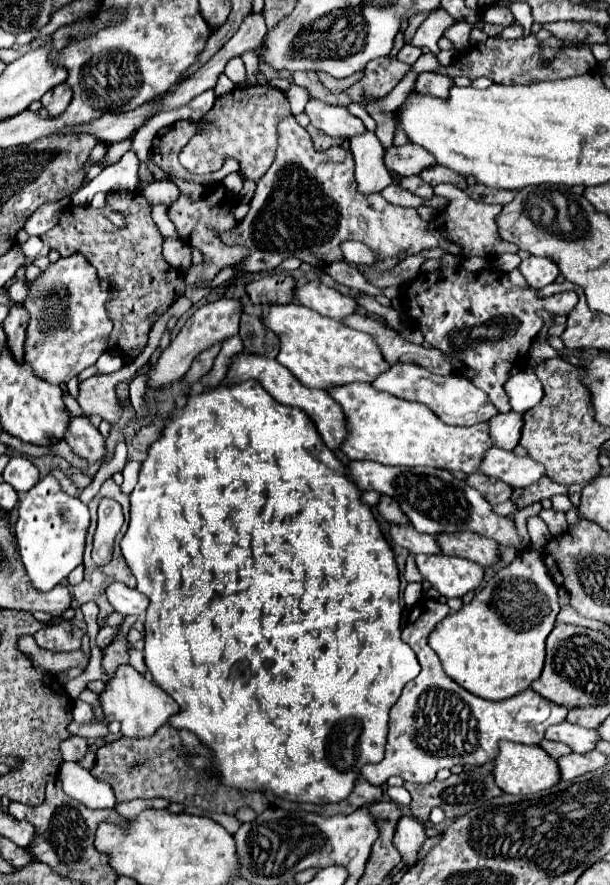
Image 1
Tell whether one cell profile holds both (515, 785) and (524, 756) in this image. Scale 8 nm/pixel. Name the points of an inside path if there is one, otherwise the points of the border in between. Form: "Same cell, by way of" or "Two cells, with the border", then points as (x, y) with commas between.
Same cell, by way of (534, 763)

